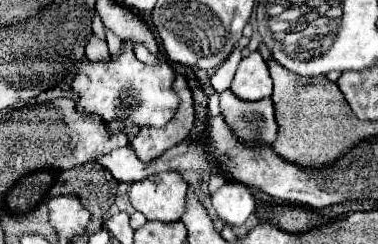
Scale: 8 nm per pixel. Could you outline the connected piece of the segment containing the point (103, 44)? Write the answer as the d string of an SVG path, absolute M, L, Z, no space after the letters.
M95 33L89 35L91 39L87 41L87 47L85 47L85 57L91 59L91 61L97 61L97 59L107 59L109 55L109 49L107 49L107 41L99 39Z

